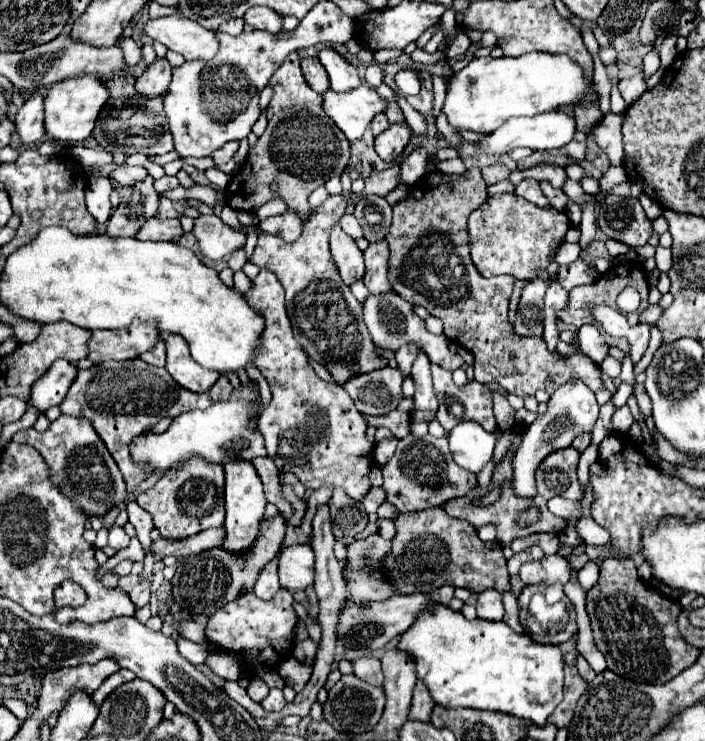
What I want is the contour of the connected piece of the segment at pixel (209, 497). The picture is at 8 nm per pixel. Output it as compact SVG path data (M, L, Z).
M190 459L190 463L186 463L186 467L182 467L182 471L170 471L166 475L162 475L160 481L152 489L148 489L146 493L142 493L138 497L138 505L152 515L154 527L160 531L160 535L164 539L186 539L190 535L204 531L204 529L222 527L222 519L224 519L224 467L216 465L216 463L202 463L200 459Z

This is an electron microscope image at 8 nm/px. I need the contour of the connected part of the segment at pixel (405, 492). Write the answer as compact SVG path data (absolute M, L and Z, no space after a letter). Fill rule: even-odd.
M408 435L398 441L398 449L394 457L388 461L386 467L382 467L384 475L384 491L388 493L388 501L400 511L400 513L412 513L422 511L428 507L444 505L446 501L454 497L466 495L470 489L476 487L476 475L470 475L470 471L462 471L448 449L446 437L414 437Z

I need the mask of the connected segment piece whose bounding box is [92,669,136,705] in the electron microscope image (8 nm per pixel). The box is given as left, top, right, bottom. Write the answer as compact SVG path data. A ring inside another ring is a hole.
M126 669L116 671L114 675L110 675L110 677L102 683L102 687L98 687L98 691L92 695L92 697L94 697L92 701L94 701L96 705L100 705L100 703L102 703L102 701L104 701L116 687L120 687L120 685L126 683L126 681L132 681L134 677L136 677L136 675L134 675L132 671L126 671Z

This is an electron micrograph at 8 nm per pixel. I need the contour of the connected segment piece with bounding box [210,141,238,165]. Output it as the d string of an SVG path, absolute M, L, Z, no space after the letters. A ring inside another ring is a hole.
M230 141L230 143L224 143L218 151L214 151L214 155L210 155L214 159L216 165L222 165L222 163L228 163L234 153L238 151L238 141Z

